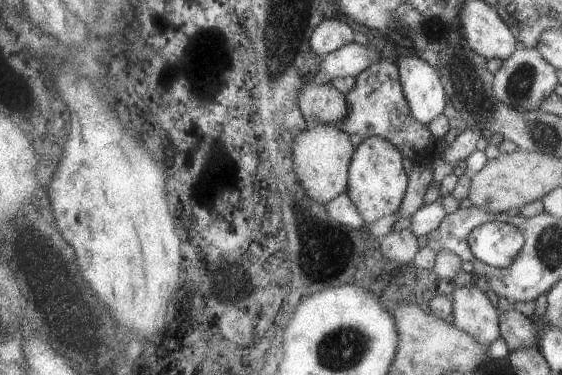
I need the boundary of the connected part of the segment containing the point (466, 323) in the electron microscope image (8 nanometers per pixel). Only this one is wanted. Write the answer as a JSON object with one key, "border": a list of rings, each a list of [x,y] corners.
{"border":[[[473,283],[458,286],[453,298],[453,317],[458,329],[466,331],[482,345],[490,345],[500,339],[501,314],[491,294],[482,291]]]}

